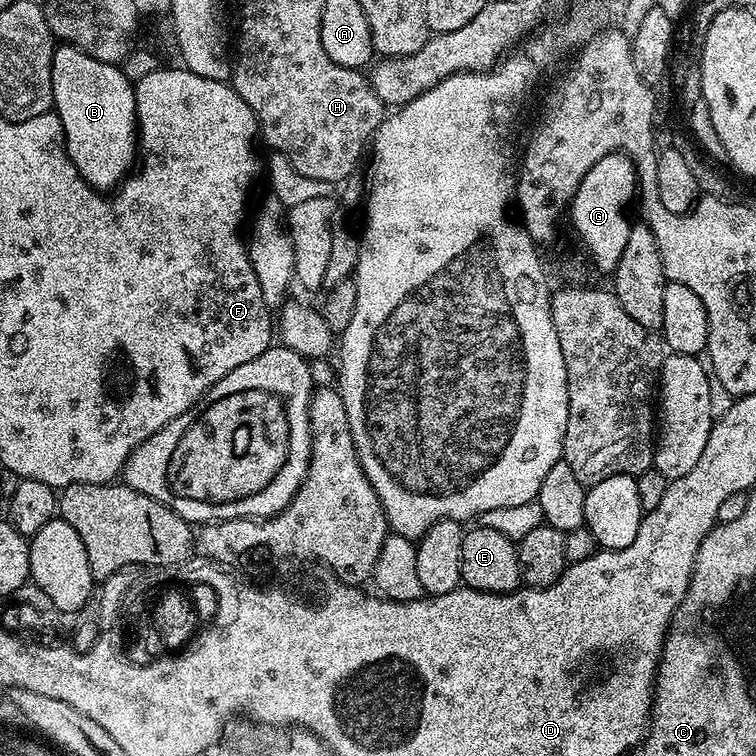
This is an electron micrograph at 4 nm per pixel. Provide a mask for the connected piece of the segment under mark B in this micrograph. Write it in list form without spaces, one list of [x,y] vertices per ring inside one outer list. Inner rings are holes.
[[[61,43],[52,50],[52,107],[62,122],[70,162],[81,178],[97,190],[115,189],[133,171],[138,156],[133,82],[120,66],[103,64],[72,44]]]

